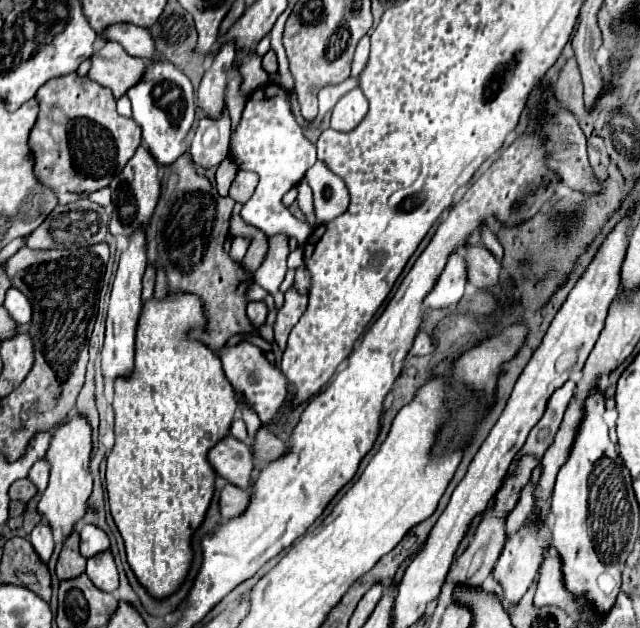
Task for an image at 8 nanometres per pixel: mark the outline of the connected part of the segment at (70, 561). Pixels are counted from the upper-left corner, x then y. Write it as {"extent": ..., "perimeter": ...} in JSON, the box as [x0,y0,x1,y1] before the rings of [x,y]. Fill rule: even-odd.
{"extent":[56,532,86,580],"perimeter":[[[74,532],[66,542],[60,552],[58,564],[56,564],[56,574],[60,580],[72,580],[84,574],[86,570],[86,558],[80,554],[80,536]]]}

